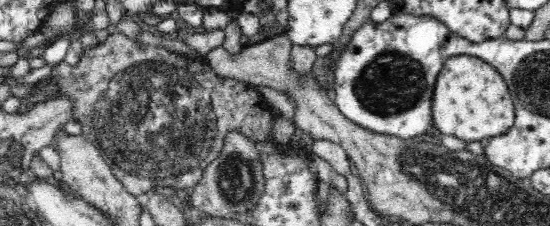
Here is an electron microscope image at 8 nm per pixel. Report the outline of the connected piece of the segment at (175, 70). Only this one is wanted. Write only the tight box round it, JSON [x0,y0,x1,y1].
[18,31,280,198]

